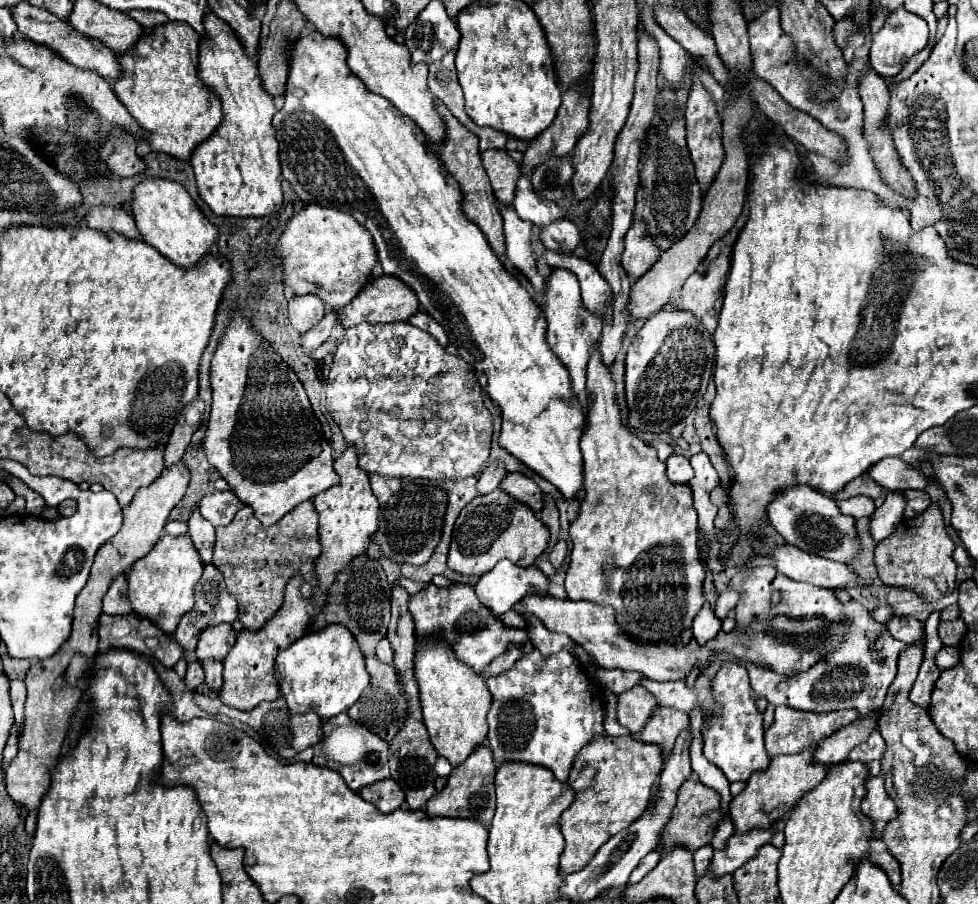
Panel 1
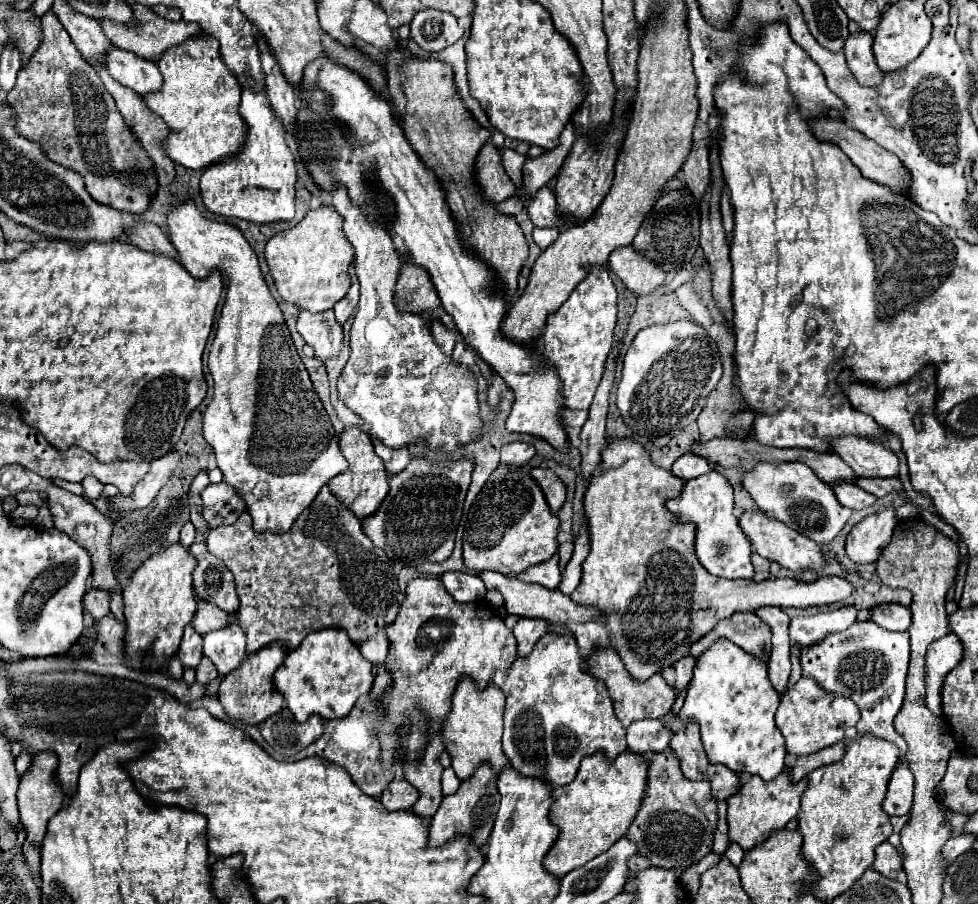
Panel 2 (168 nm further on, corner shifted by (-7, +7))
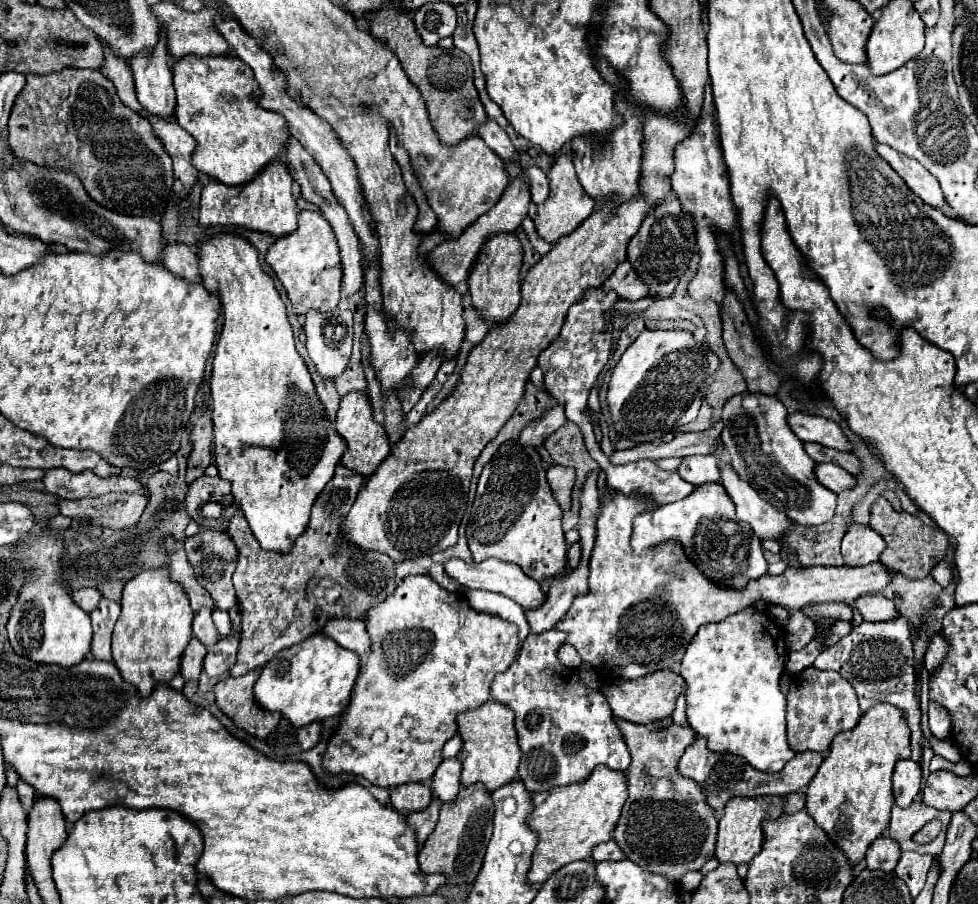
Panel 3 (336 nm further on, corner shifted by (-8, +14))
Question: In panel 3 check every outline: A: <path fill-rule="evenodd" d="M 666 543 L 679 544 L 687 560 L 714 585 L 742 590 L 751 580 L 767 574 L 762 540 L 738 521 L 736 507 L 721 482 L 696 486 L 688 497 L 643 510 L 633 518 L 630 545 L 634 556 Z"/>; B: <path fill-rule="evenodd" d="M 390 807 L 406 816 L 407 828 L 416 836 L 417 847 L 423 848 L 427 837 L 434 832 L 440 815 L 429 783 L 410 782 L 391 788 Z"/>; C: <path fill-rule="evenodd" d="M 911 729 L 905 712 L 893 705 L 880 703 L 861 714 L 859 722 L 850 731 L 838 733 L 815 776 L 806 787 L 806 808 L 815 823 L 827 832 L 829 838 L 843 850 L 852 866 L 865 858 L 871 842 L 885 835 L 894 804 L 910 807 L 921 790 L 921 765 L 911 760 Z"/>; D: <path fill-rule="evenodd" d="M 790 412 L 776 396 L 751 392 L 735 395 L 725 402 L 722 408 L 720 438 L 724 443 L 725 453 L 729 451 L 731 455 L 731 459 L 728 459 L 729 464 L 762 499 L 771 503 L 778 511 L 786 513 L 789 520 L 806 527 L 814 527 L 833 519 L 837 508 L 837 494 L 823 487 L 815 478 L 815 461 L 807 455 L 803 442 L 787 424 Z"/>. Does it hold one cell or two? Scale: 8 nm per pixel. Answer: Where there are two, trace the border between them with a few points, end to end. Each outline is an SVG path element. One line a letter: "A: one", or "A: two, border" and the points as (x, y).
A: one
B: two, border (433, 799), (422, 811), (409, 812), (405, 815)
C: two, border (909, 758), (901, 758), (893, 767), (891, 787), (895, 803)
D: one

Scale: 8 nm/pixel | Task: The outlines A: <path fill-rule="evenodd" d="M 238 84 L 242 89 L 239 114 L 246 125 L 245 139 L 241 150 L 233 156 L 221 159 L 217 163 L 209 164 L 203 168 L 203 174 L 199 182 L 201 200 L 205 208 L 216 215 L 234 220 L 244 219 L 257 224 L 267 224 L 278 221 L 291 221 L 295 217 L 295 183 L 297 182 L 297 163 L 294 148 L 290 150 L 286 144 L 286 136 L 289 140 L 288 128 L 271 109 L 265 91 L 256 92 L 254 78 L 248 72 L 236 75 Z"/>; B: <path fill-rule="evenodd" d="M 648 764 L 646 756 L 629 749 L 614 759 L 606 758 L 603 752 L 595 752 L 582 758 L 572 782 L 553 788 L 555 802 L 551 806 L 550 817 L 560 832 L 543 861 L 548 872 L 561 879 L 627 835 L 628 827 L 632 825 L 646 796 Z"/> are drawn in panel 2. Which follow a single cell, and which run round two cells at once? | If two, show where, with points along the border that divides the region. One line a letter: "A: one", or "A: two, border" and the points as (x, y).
A: one
B: one

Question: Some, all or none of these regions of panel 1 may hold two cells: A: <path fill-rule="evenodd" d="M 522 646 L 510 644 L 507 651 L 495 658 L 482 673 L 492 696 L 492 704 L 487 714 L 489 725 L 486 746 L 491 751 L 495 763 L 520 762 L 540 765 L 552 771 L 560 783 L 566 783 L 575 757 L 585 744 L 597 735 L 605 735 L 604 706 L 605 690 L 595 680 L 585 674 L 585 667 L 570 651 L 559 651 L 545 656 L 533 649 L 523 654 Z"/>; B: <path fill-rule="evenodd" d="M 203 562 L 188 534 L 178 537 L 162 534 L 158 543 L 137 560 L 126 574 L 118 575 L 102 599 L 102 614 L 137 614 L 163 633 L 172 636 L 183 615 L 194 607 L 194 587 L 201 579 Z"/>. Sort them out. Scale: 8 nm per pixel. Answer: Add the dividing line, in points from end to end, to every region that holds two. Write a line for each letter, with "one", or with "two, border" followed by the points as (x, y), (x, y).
A: two, border (523, 654), (500, 674), (489, 676), (485, 679)
B: two, border (126, 574), (126, 596), (132, 611)

